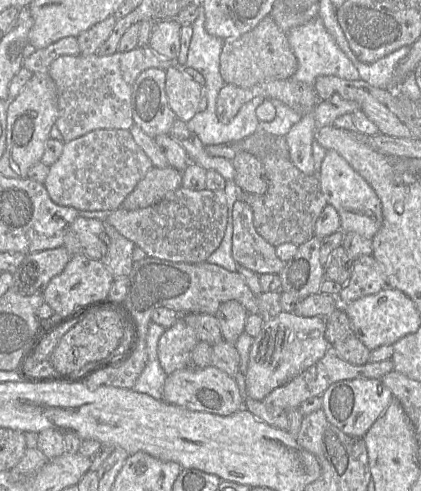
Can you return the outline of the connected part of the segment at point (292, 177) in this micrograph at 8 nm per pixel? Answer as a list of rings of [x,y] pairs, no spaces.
[[[265,135],[265,155],[260,159],[267,178],[268,189],[263,195],[240,192],[240,199],[253,211],[253,224],[257,233],[274,247],[283,243],[297,246],[314,236],[315,224],[327,204],[316,175],[301,172],[289,158],[285,137]]]

